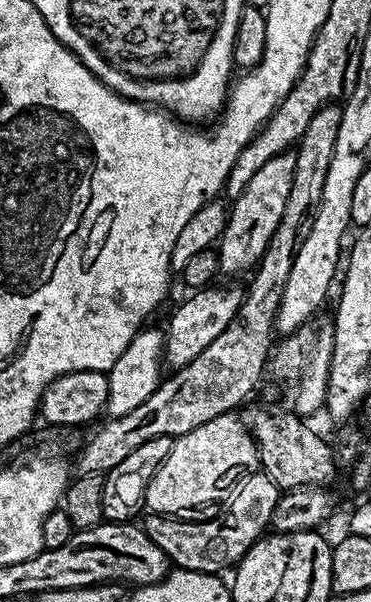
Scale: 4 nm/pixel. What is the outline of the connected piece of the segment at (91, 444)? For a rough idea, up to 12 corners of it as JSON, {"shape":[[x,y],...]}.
{"shape":[[341,107],[296,145],[284,218],[228,330],[107,419],[77,471],[234,412],[267,371],[274,319],[312,231]]}

